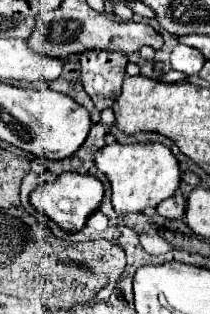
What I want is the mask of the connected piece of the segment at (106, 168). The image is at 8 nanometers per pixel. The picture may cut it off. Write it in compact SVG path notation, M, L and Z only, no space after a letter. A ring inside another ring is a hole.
M106 144L96 152L96 168L106 174L112 186L112 206L118 214L144 212L170 198L180 186L180 168L164 144Z

